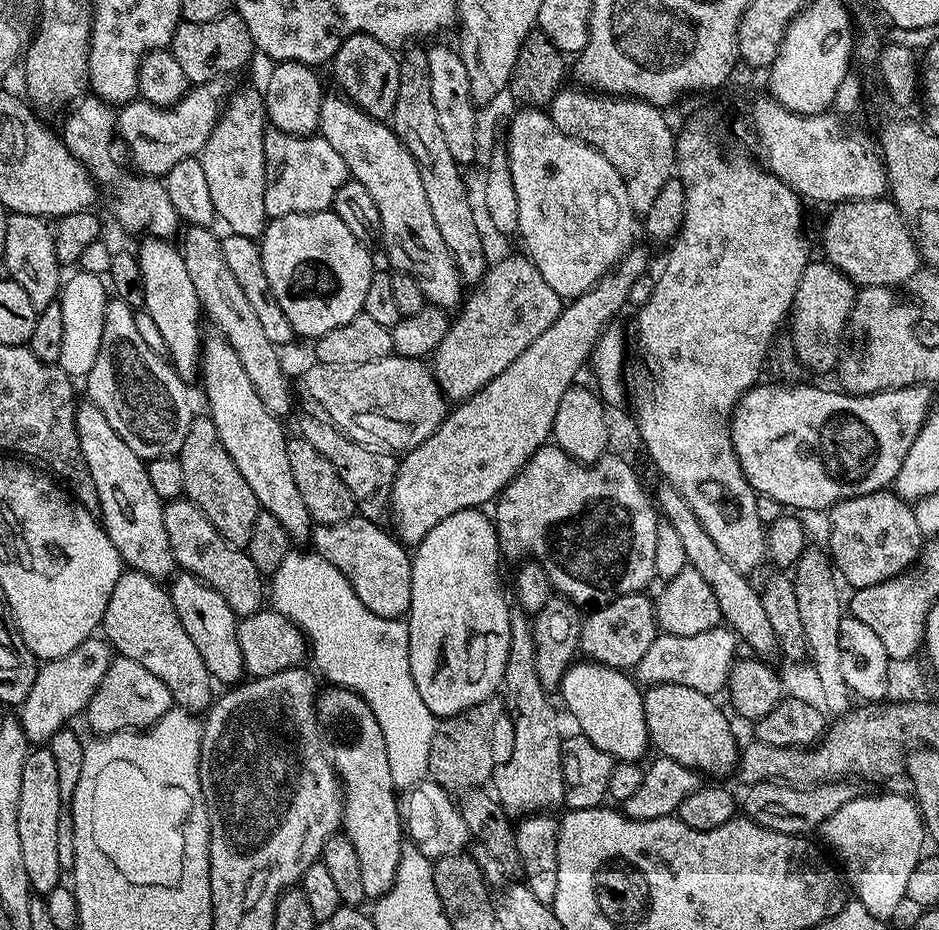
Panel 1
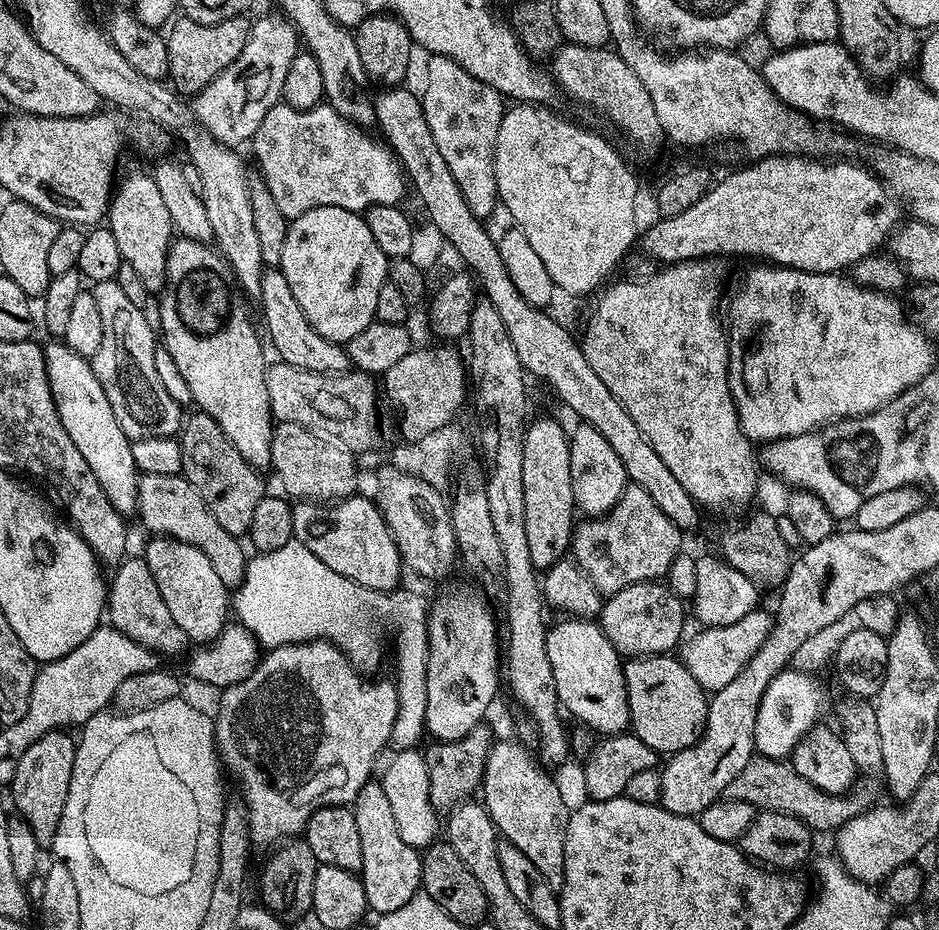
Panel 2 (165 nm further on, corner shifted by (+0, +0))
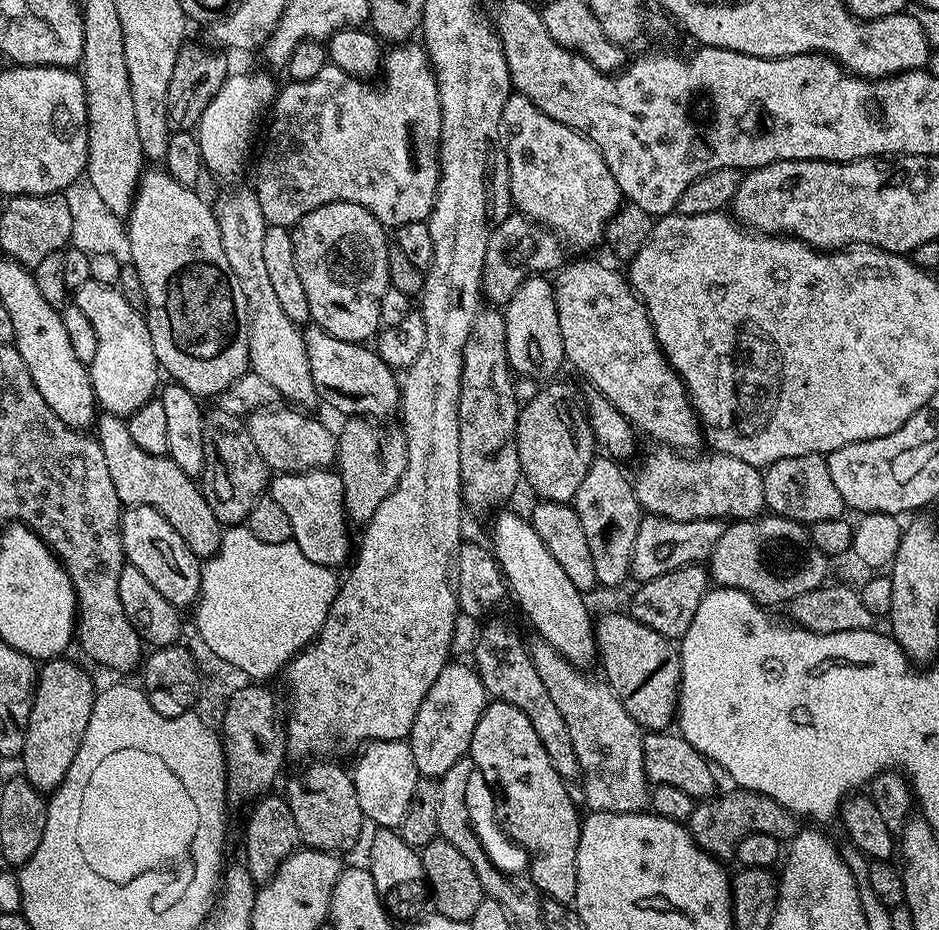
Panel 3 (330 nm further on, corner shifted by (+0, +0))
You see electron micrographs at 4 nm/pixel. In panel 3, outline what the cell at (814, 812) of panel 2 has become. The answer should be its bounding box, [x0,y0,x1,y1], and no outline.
[686,791,797,858]

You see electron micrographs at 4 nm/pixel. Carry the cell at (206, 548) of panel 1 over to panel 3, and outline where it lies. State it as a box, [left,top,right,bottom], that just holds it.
[94,414,222,561]

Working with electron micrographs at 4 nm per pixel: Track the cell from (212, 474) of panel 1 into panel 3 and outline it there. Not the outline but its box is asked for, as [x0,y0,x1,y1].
[202,410,270,525]

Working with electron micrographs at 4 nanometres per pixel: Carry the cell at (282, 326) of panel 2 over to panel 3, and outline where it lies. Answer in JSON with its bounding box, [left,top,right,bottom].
[303,328,401,422]

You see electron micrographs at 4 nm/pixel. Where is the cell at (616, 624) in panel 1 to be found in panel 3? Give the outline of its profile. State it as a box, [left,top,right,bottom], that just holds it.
[630,563,710,642]

